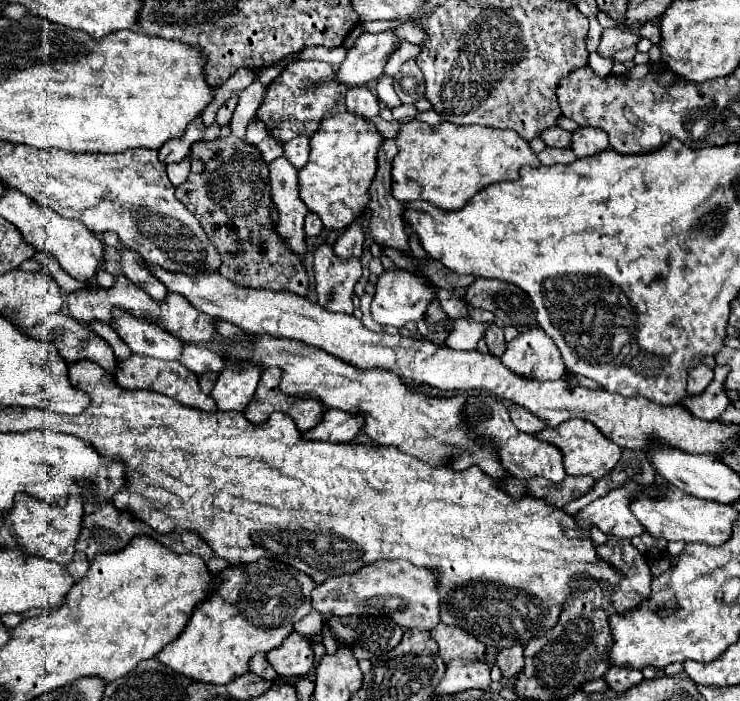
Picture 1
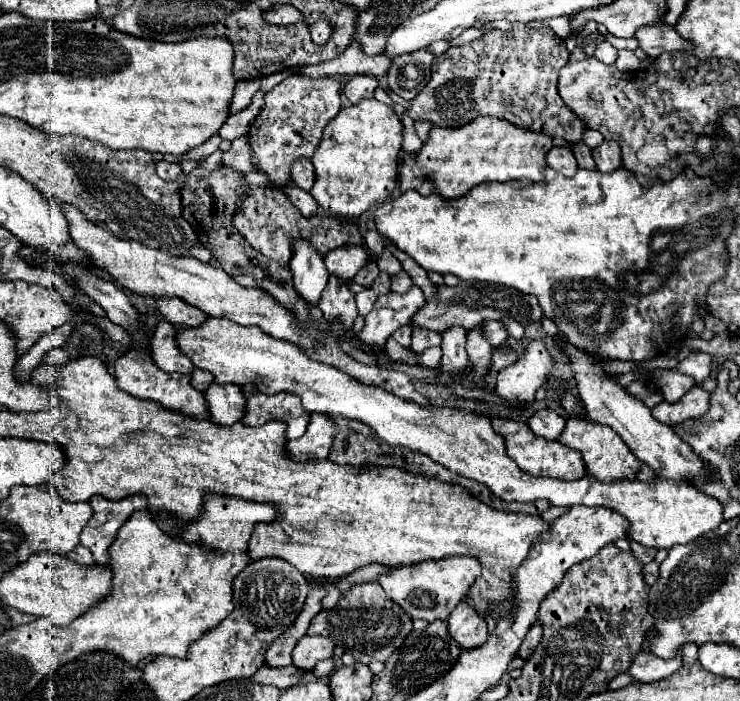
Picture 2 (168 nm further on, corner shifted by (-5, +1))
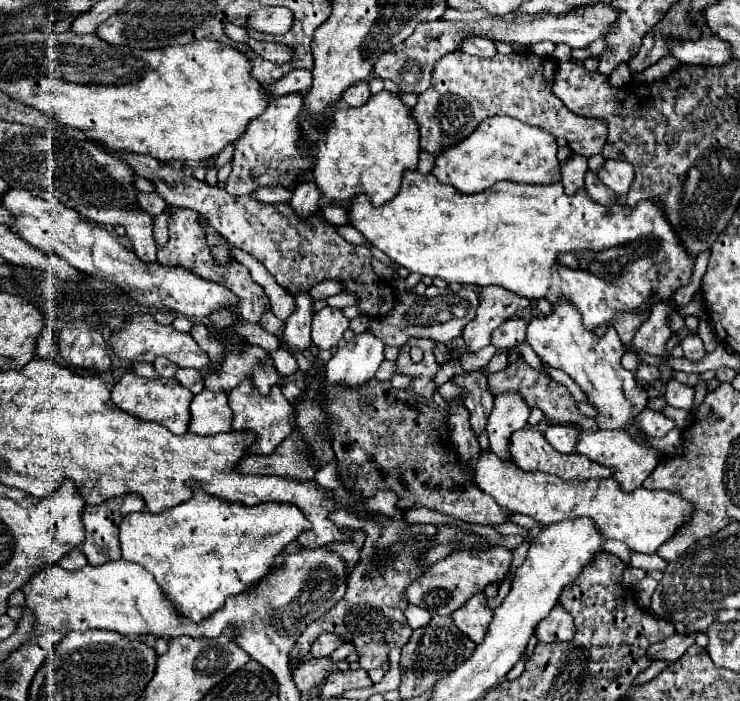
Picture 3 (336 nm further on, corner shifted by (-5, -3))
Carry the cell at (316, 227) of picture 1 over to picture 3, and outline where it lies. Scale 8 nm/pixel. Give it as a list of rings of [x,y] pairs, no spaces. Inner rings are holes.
[[[258,187],[256,191],[250,193],[250,197],[262,203],[288,203],[292,193],[288,193],[282,187]]]

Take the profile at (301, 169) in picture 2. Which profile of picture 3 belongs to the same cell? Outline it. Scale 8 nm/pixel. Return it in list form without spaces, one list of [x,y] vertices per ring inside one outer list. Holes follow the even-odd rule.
[[[302,181],[290,199],[290,207],[296,211],[300,219],[308,219],[310,215],[314,215],[314,211],[318,211],[318,201],[320,201],[320,191],[316,183]]]

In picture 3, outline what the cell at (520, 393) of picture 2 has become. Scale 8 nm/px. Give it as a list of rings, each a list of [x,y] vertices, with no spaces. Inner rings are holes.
[[[504,393],[494,399],[494,411],[486,427],[492,453],[496,453],[504,461],[510,461],[510,435],[526,427],[528,415],[530,407],[518,393]]]

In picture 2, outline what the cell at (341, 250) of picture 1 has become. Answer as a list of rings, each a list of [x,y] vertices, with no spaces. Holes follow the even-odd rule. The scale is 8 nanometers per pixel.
[[[346,245],[346,247],[338,247],[332,249],[326,257],[324,263],[328,267],[328,271],[336,277],[344,277],[344,279],[352,279],[360,267],[364,267],[368,259],[368,251],[364,247],[354,247],[354,245]]]

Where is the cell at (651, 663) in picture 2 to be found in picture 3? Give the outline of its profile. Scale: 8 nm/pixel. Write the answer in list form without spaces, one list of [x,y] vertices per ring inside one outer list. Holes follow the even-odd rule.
[[[676,633],[670,639],[664,639],[660,643],[654,643],[648,649],[648,655],[650,655],[650,659],[666,659],[666,661],[674,663],[674,661],[678,661],[684,655],[684,651],[694,641],[696,641],[696,635],[686,635],[686,633],[680,635],[680,633]]]

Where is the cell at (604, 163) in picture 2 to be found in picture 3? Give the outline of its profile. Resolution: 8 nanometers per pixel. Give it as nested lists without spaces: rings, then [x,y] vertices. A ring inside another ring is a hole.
[[[608,159],[600,171],[598,171],[598,177],[600,181],[610,187],[614,193],[618,193],[620,197],[626,197],[630,185],[632,185],[632,179],[634,179],[634,169],[630,163],[626,161],[614,161],[614,159]]]

